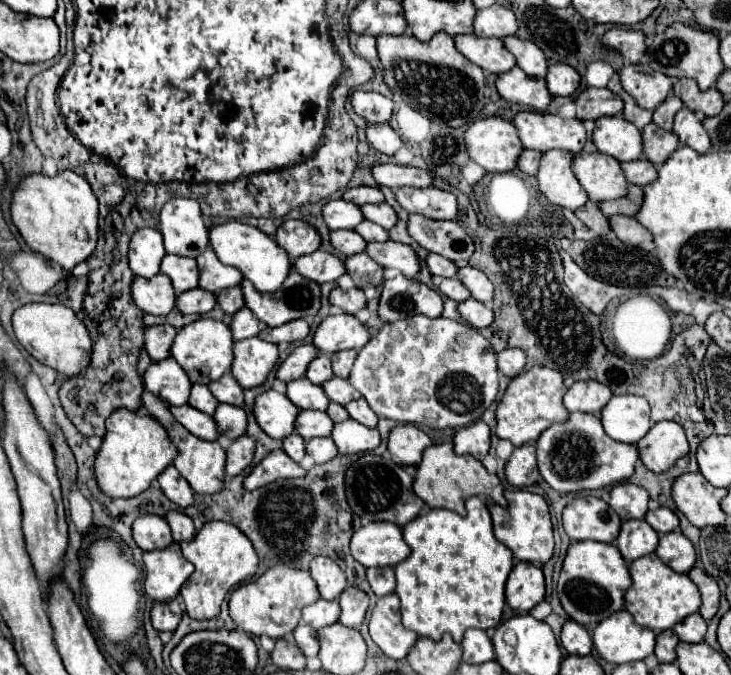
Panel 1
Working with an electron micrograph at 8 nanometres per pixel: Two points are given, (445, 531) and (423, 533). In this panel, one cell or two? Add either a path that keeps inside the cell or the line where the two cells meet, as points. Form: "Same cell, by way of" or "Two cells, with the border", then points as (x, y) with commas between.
Same cell, by way of (434, 533)

